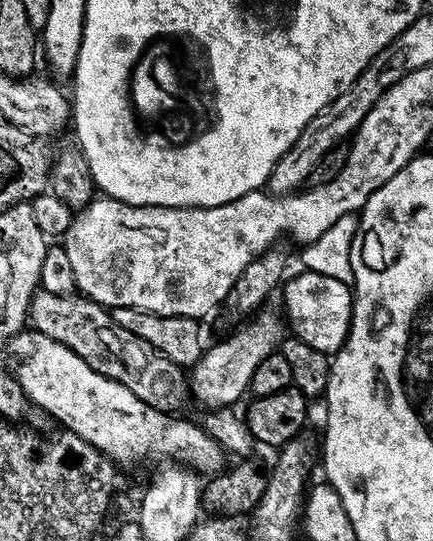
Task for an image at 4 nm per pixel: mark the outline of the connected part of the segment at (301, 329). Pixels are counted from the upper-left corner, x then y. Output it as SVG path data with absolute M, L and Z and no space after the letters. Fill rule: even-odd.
M299 271L296 277L288 276L282 286L283 305L287 308L285 321L290 332L299 337L314 350L334 355L345 343L347 332L351 330L351 302L353 300L353 289L348 282L341 279L329 279L329 275L321 275L310 271Z

